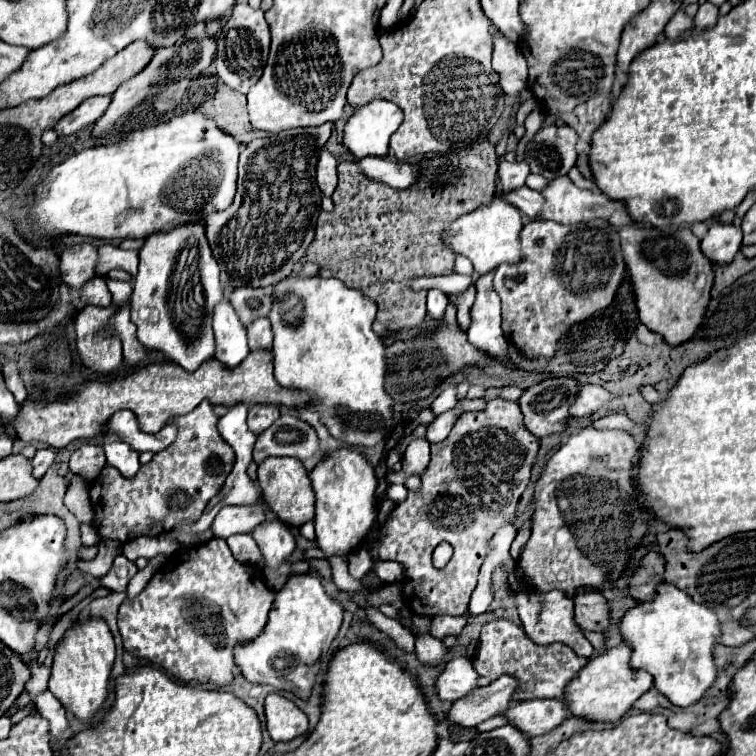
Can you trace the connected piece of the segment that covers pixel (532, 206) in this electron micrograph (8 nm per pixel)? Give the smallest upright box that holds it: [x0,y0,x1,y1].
[497,186,543,218]

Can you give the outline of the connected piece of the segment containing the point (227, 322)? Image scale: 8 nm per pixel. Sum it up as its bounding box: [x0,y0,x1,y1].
[213,300,251,368]

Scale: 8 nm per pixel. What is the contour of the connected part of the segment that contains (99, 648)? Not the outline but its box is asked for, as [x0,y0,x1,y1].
[49,618,115,720]

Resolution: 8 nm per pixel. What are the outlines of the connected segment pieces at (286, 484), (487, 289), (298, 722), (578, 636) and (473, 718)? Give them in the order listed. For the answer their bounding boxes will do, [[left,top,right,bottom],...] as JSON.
[[259,458,315,526],[467,272,515,370],[265,694,307,742],[517,590,593,658],[447,676,517,728]]

